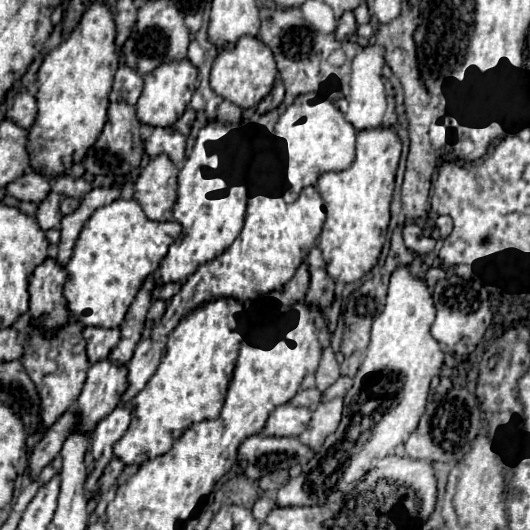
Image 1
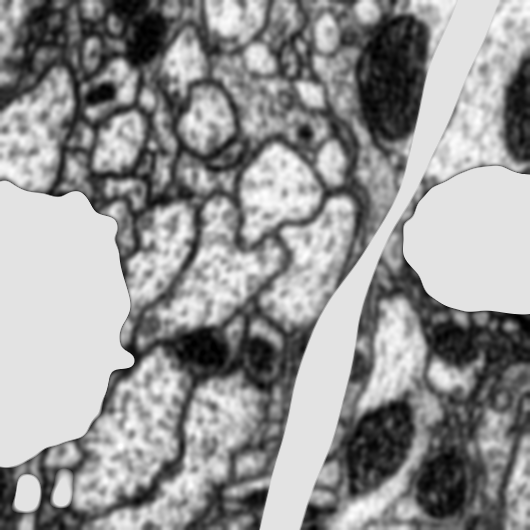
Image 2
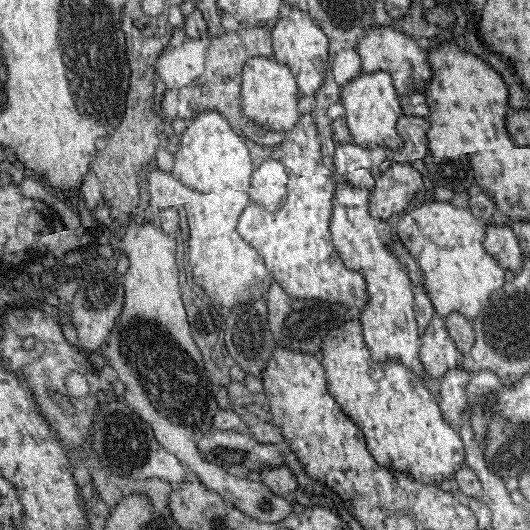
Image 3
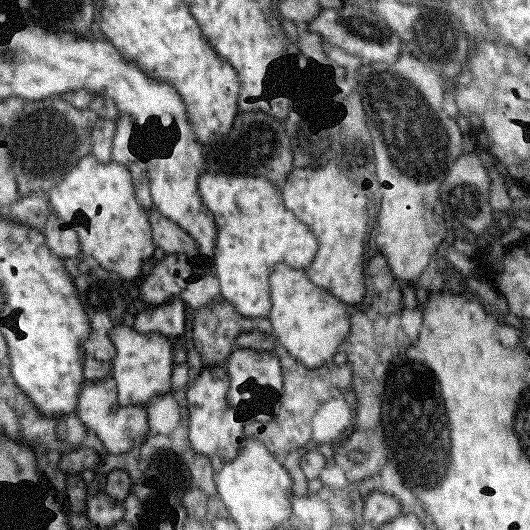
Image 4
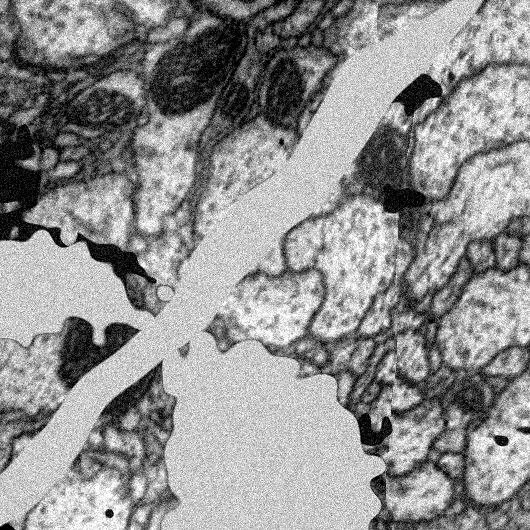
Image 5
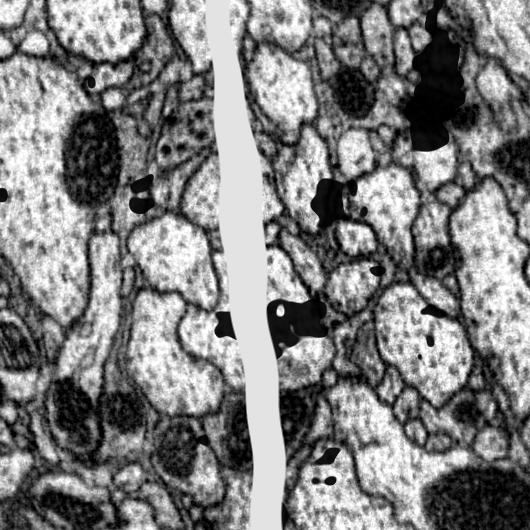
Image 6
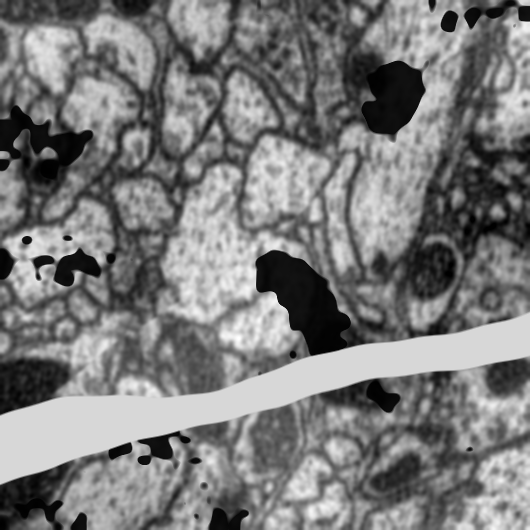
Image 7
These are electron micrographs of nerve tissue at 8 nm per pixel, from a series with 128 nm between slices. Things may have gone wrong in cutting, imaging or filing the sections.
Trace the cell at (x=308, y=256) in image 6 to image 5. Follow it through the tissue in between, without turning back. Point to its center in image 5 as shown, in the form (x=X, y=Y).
(x=378, y=318)

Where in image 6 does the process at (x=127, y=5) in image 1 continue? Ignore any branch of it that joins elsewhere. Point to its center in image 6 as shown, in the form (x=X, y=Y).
(x=406, y=57)

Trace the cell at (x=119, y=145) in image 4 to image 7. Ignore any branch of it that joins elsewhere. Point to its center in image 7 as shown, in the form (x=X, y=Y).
(x=96, y=282)

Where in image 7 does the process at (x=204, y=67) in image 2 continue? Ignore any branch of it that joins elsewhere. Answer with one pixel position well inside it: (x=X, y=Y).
(x=189, y=97)

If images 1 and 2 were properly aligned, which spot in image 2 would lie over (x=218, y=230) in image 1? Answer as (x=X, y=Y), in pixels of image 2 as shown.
(x=163, y=270)

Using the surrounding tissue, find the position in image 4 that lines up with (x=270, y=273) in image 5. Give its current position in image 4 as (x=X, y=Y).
(x=321, y=276)

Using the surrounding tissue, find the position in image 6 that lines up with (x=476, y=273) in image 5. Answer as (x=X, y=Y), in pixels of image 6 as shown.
(x=391, y=379)

